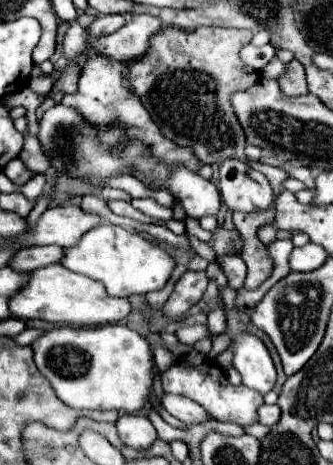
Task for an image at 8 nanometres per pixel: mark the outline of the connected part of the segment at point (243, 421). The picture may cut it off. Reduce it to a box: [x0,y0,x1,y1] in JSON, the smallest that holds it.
[161,361,261,427]

